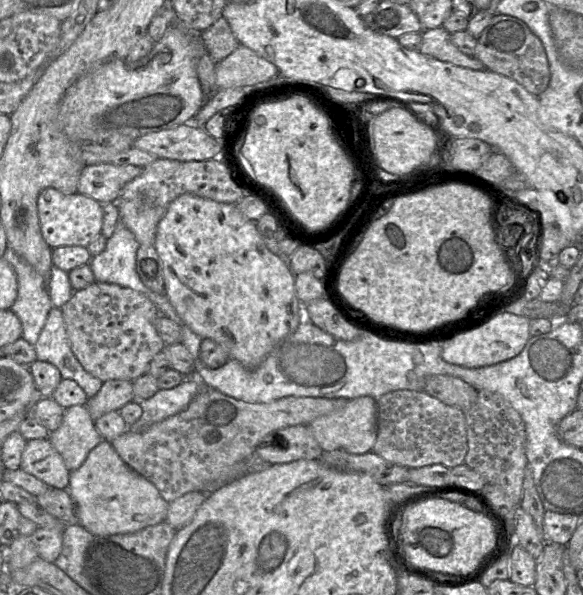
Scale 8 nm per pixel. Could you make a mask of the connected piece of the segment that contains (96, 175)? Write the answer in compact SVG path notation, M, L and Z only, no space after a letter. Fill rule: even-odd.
M86 165L79 178L78 192L101 204L117 202L123 187L142 171L143 167L135 165Z

